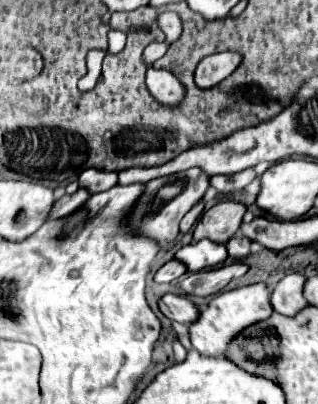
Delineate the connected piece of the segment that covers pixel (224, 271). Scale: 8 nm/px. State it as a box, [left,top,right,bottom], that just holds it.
[181,262,249,298]

